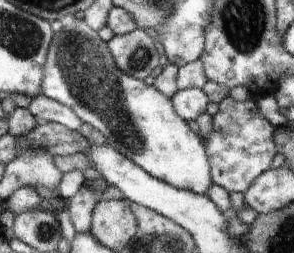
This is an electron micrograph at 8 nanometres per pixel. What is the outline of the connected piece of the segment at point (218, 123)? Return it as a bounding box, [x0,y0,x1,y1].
[205,96,278,193]

